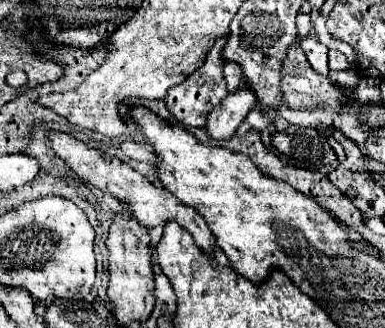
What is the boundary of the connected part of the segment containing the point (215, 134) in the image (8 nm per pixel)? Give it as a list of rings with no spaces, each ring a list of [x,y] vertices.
[[[245,85],[238,87],[235,93],[229,93],[227,99],[223,99],[223,103],[219,103],[207,117],[209,137],[221,141],[231,139],[255,103],[255,95],[247,91]]]

